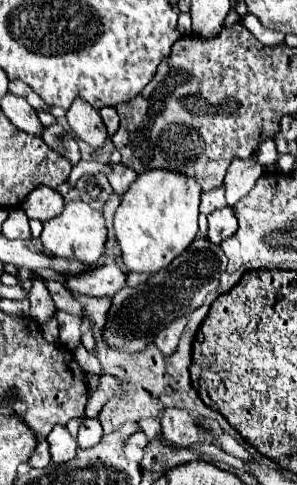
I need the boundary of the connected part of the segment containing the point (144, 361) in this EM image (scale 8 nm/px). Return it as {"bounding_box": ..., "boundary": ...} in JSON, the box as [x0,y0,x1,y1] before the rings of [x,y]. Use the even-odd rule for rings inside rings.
{"bounding_box":[76,291,240,439],"boundary":[[[218,291],[212,293],[212,295],[208,295],[206,301],[202,303],[202,307],[198,307],[194,313],[190,313],[188,325],[186,325],[186,329],[184,329],[184,333],[182,333],[182,337],[180,337],[178,349],[176,349],[176,353],[174,353],[172,357],[168,357],[168,359],[164,359],[164,357],[156,351],[156,345],[148,345],[148,347],[146,347],[144,351],[140,351],[140,353],[124,353],[124,351],[118,351],[118,349],[110,349],[110,347],[100,339],[102,327],[104,327],[104,321],[106,321],[106,313],[108,313],[108,307],[110,307],[110,299],[108,299],[108,297],[100,297],[100,299],[98,299],[98,297],[76,295],[76,299],[82,303],[84,311],[88,313],[88,317],[90,317],[90,321],[92,321],[92,331],[94,331],[94,339],[96,339],[96,357],[98,357],[98,361],[100,361],[100,365],[102,365],[102,373],[110,373],[110,375],[118,377],[120,381],[128,381],[128,383],[130,383],[130,387],[128,387],[126,393],[116,395],[116,397],[104,407],[104,417],[100,417],[100,419],[104,419],[102,423],[106,423],[106,427],[108,427],[110,423],[116,423],[116,421],[120,421],[120,425],[122,425],[122,423],[126,423],[126,421],[142,421],[142,419],[146,419],[148,413],[150,413],[150,415],[154,413],[154,407],[152,407],[152,403],[150,403],[150,397],[152,397],[152,399],[158,397],[158,399],[164,403],[164,407],[182,407],[184,411],[194,411],[194,415],[202,415],[202,417],[212,417],[212,419],[216,419],[216,421],[220,423],[220,427],[222,427],[226,433],[230,433],[230,435],[234,435],[234,437],[240,439],[240,435],[232,429],[232,425],[230,425],[218,411],[214,411],[214,409],[210,409],[210,407],[206,407],[206,405],[202,403],[202,399],[200,399],[198,393],[196,393],[196,389],[194,389],[192,383],[190,383],[190,373],[188,373],[194,335],[196,335],[200,323],[206,319],[208,309],[210,309],[210,305],[212,305],[212,301],[214,301],[216,295],[218,295]]]}

